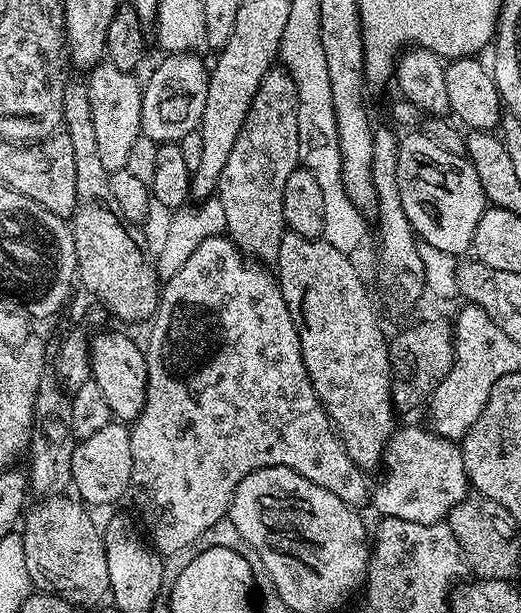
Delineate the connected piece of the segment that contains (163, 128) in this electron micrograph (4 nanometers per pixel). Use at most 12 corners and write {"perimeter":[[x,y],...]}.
{"perimeter":[[165,55],[142,91],[142,128],[160,144],[199,129],[209,69]]}

